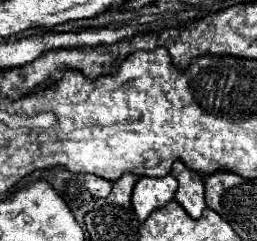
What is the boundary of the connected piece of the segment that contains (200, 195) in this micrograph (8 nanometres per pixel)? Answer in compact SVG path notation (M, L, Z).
M176 161L170 171L178 181L176 201L186 209L186 213L192 219L198 219L202 211L206 209L204 203L204 181L202 175L196 171L190 171L182 161Z

